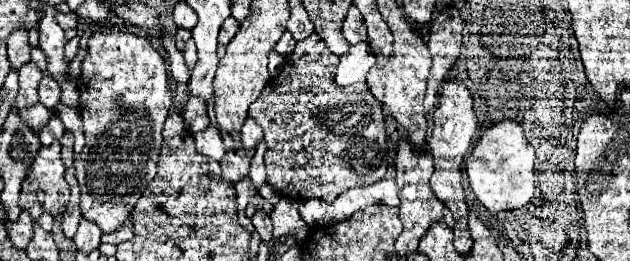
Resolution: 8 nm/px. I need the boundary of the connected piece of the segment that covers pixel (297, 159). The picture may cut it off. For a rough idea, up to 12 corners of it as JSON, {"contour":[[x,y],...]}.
{"contour":[[317,34],[249,106],[267,182],[331,204],[385,176],[383,110]]}

